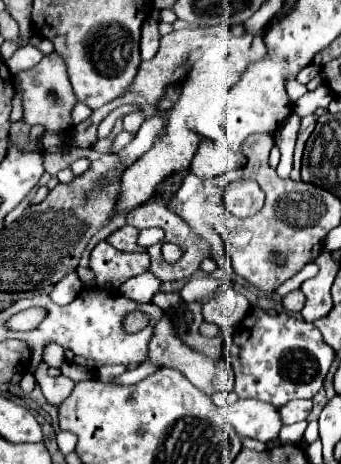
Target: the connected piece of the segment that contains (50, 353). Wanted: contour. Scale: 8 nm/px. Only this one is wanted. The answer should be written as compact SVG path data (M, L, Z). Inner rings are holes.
M51 342L51 344L45 344L45 348L43 348L43 360L45 360L49 366L55 366L55 368L59 368L59 366L63 364L63 360L65 360L63 348L61 348L59 344L55 344L55 342Z

